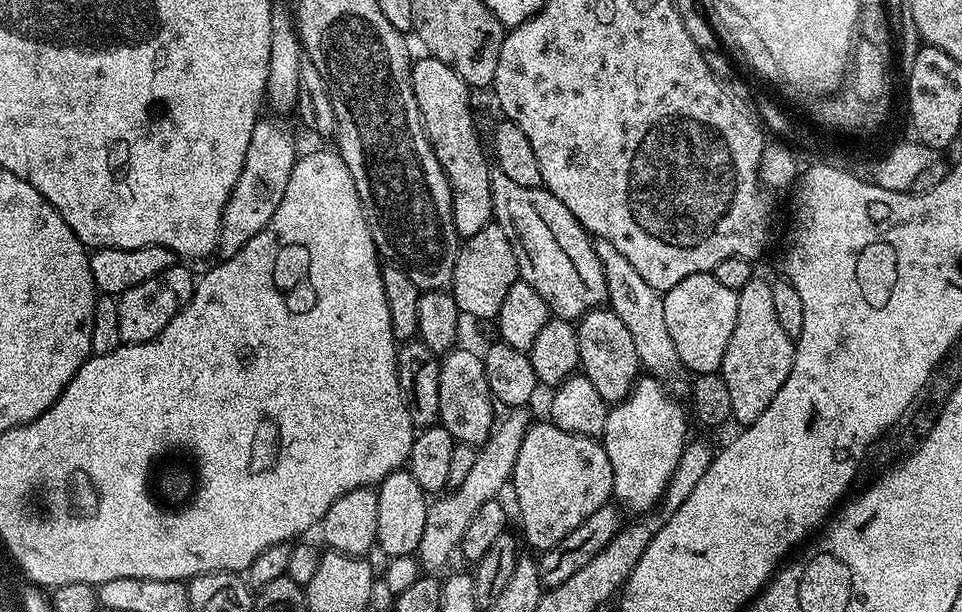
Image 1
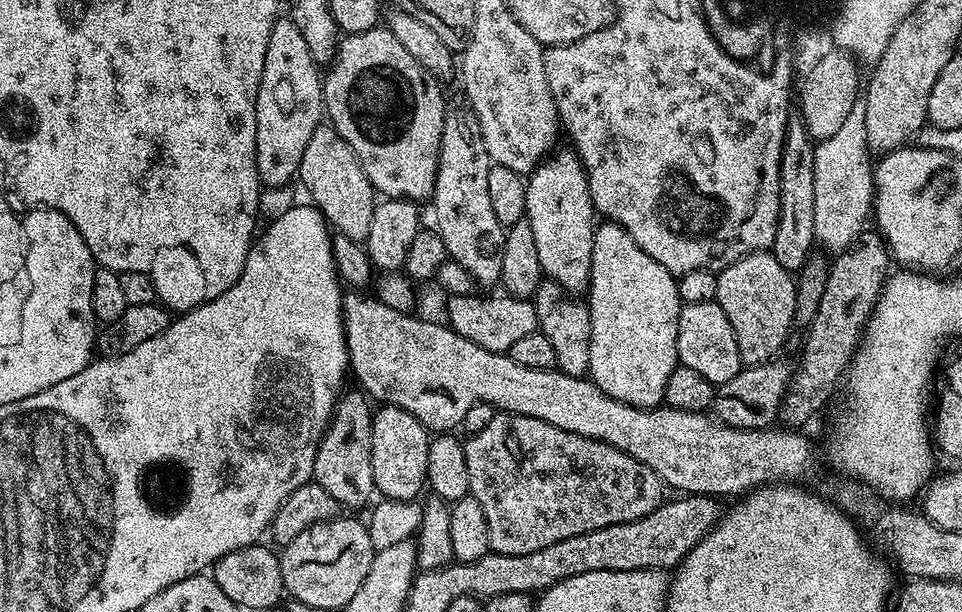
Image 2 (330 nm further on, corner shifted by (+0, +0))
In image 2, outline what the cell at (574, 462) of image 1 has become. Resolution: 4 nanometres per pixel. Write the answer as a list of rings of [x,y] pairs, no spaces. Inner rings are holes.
[[[497,411],[487,426],[467,439],[463,446],[466,470],[470,473],[468,490],[482,505],[486,530],[490,530],[490,549],[498,554],[534,554],[534,550],[574,538],[574,534],[590,534],[590,530],[602,530],[602,526],[634,522],[659,508],[666,496],[664,481],[649,464],[630,458],[630,454],[606,442],[558,430],[558,426],[538,418]]]

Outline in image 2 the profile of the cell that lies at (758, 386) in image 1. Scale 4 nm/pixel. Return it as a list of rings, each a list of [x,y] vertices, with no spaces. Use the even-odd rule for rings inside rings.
[[[771,251],[751,252],[738,258],[730,266],[720,269],[716,281],[716,304],[722,306],[726,318],[730,318],[730,326],[734,330],[734,338],[738,342],[740,359],[745,365],[767,364],[772,356],[788,340],[788,331],[794,328],[796,318],[796,280],[793,273],[787,272],[772,256]]]

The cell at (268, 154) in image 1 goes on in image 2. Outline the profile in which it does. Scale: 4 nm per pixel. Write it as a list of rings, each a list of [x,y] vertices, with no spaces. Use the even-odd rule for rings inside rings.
[[[277,18],[266,46],[266,66],[256,99],[256,165],[265,189],[288,184],[300,171],[310,134],[321,127],[324,110],[322,72],[291,18]]]

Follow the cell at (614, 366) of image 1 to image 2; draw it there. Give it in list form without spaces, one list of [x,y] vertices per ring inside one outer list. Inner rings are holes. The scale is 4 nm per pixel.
[[[572,150],[560,151],[553,151],[541,160],[533,172],[527,173],[524,214],[534,234],[541,273],[547,279],[558,282],[558,286],[570,294],[584,294],[592,277],[592,251],[598,213],[590,198],[590,186],[584,167],[580,165],[580,157]]]

